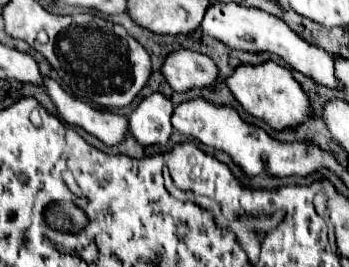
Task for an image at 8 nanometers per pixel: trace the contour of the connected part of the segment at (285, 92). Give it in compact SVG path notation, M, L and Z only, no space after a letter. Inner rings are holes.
M267 60L257 66L249 66L249 64L237 66L233 74L227 78L227 86L241 102L245 112L249 112L259 120L265 120L273 130L289 130L289 128L295 130L309 116L313 116L309 96L303 92L299 82L291 76L291 70L273 60Z

